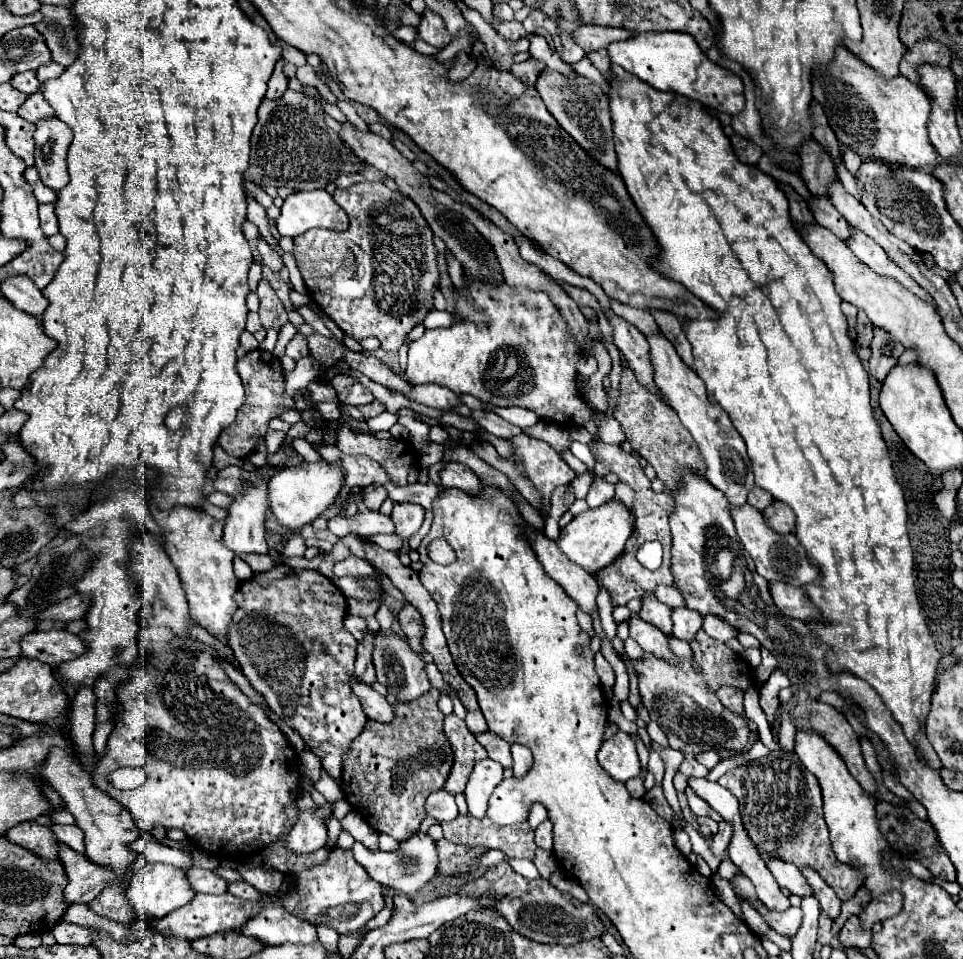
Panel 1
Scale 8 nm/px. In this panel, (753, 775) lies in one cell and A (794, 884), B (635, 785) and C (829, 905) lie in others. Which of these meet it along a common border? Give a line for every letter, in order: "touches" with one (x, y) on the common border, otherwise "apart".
A: touches (783, 861)
B: apart
C: touches (822, 880)

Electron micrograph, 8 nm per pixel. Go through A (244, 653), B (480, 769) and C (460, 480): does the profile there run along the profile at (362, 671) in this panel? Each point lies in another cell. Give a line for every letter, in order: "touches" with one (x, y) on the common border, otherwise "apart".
A: touches (355, 660)
B: apart
C: apart

